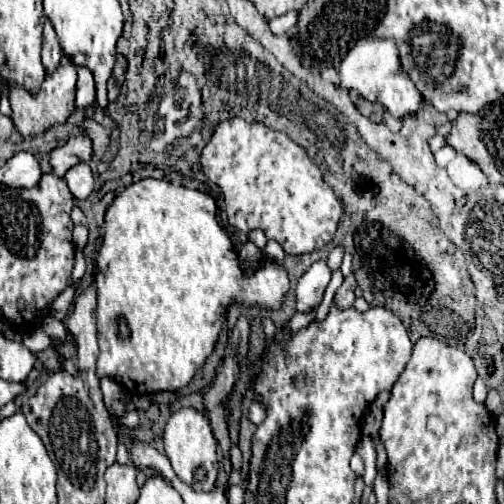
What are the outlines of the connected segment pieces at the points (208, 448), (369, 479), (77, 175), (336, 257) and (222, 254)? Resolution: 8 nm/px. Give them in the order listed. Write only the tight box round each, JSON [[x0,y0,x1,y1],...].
[[162,408,218,492],[356,436,376,486],[64,162,94,200],[326,246,344,272],[96,178,290,394]]

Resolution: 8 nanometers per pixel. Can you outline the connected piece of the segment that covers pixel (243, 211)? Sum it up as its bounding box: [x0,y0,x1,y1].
[200,118,342,256]

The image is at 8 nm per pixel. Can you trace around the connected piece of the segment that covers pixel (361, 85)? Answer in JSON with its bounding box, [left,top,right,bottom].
[338,38,422,118]

